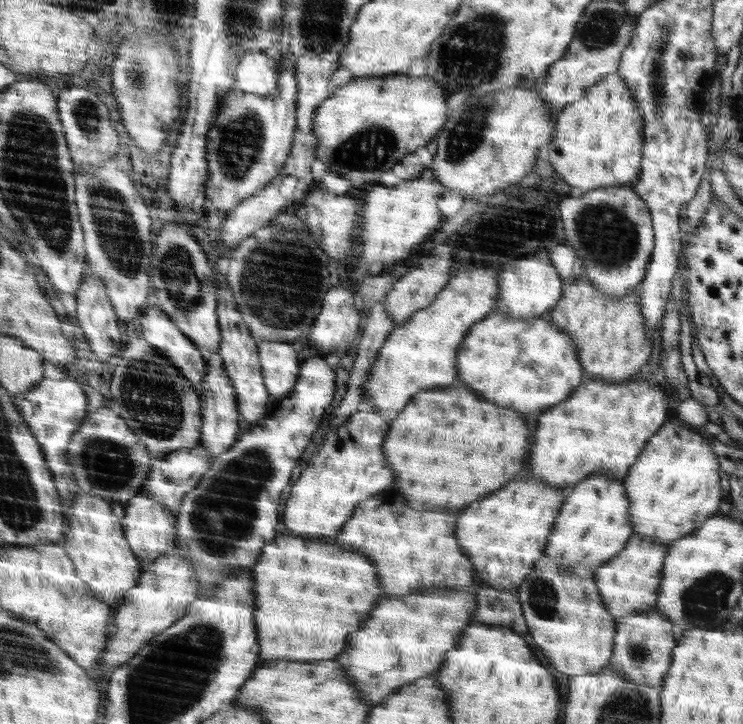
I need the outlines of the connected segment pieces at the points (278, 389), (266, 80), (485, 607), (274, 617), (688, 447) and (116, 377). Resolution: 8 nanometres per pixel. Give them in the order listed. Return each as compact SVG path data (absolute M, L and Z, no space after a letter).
M290 342L258 343L266 388L269 388L270 394L275 396L277 401L286 399L292 394L297 384L298 370L301 370L294 348L290 348Z
M251 52L244 55L240 62L234 89L258 96L272 96L278 92L280 70L274 59L266 53Z
M479 586L475 603L473 622L512 628L522 636L528 635L528 627L516 593Z
M280 532L265 547L253 568L253 593L255 604L258 604L254 610L257 641L260 644L258 666L272 660L333 660L347 647L349 634L356 632L370 618L370 612L378 606L380 599L386 598L370 557L364 557L354 550L344 550L337 540L332 544L321 536L302 538Z
M677 419L649 439L624 478L634 535L651 536L656 543L672 543L696 531L718 510L723 502L718 486L720 474L709 440L710 436L700 434L698 427L687 426Z
M142 338L128 342L128 346L122 350L122 360L112 374L110 390L114 402L120 406L122 420L139 437L142 436L142 444L145 444L152 459L194 448L200 443L202 413L198 388Z

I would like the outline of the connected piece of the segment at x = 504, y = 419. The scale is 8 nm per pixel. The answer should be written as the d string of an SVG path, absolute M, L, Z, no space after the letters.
M458 381L446 388L429 389L414 395L408 406L394 416L388 435L385 436L384 453L386 462L393 468L392 486L395 490L399 490L402 496L406 496L405 502L410 508L459 512L470 503L484 499L492 492L501 490L514 478L521 476L520 470L524 470L522 466L510 466L510 464L524 464L522 460L528 456L530 447L530 432L518 412L496 408L486 400L474 398L472 390Z

